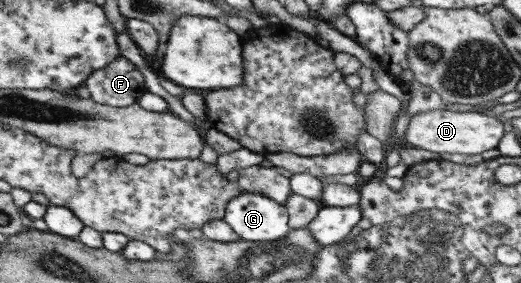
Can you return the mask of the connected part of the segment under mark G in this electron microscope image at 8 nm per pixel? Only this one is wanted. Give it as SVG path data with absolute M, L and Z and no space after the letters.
M241 192L225 204L223 221L245 241L270 242L290 229L285 206L258 193Z

